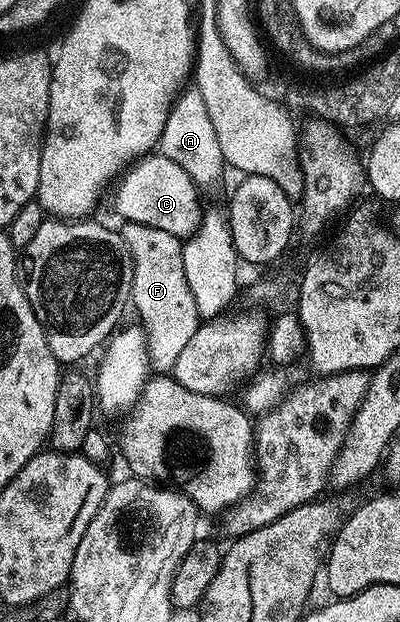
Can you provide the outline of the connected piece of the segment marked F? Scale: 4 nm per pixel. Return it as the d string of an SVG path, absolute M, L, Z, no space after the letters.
M130 221L124 225L121 235L134 269L130 299L141 318L149 366L154 373L170 373L201 323L195 298L187 284L182 256L184 245L179 238L161 228Z

